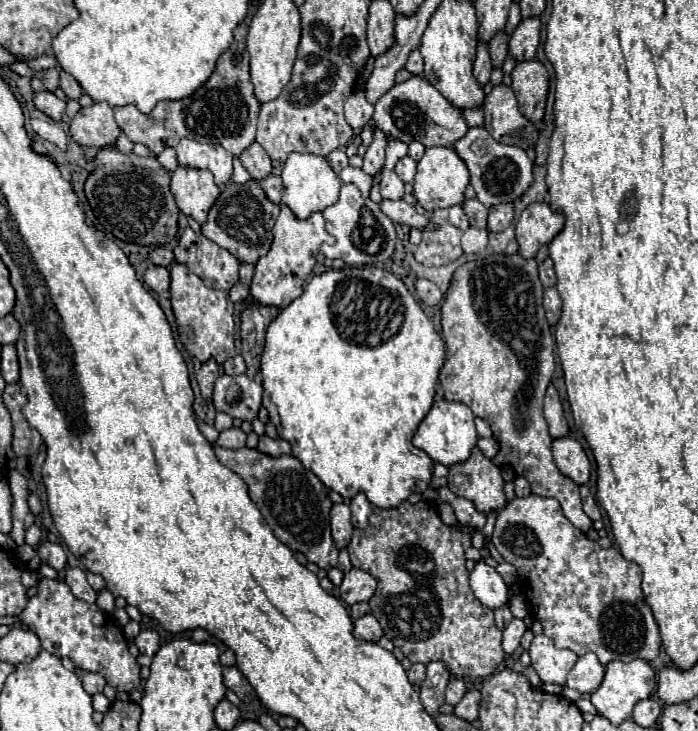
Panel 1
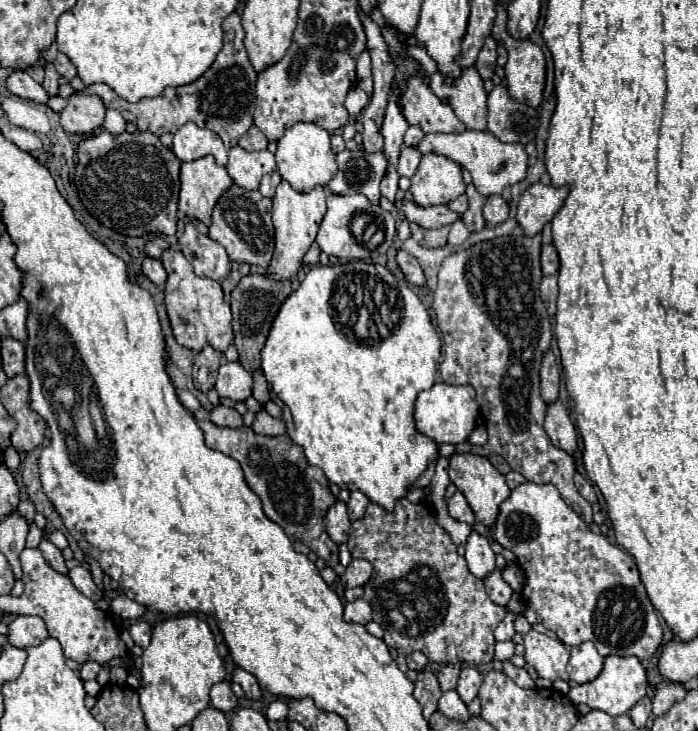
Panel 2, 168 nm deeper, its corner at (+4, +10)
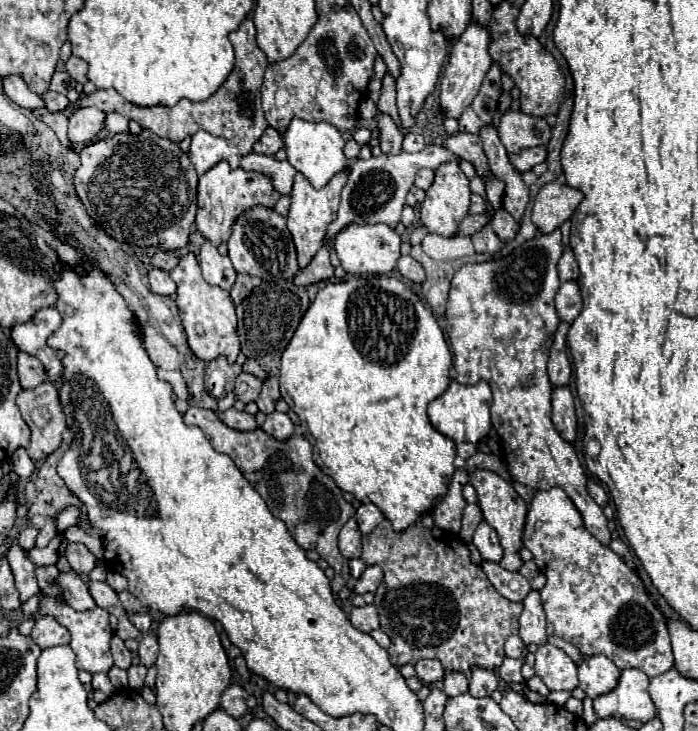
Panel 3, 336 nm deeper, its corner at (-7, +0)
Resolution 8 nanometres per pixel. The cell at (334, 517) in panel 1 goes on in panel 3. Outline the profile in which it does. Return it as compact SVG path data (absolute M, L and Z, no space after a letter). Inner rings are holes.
M351 518L339 532L339 550L345 558L359 558L361 556L361 532L359 526L355 522L355 518Z

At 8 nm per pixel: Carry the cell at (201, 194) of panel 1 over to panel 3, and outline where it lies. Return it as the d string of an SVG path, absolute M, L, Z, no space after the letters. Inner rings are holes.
M219 162L211 170L207 170L203 176L199 176L195 226L209 242L219 246L221 242L227 242L227 238L231 236L231 226L235 218L243 210L257 206L257 204L273 208L277 200L279 200L279 194L273 190L271 180L267 176L257 174L257 172L245 172L241 168L233 170L227 162Z

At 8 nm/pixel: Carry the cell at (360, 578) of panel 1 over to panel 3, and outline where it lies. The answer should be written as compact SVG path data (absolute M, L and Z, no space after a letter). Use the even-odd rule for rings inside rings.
M367 566L355 584L355 594L375 592L377 586L381 584L381 580L383 580L383 570L379 566Z

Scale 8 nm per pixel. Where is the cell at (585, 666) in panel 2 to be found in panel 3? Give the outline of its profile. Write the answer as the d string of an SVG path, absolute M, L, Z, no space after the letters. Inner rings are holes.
M597 654L579 664L579 686L589 698L597 698L617 686L619 674L621 670L605 654Z

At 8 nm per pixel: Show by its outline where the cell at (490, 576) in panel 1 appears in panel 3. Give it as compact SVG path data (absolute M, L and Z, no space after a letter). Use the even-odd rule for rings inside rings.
M481 522L479 530L475 530L473 544L481 552L483 562L501 562L503 548L499 544L499 538L497 538L495 530L487 522Z

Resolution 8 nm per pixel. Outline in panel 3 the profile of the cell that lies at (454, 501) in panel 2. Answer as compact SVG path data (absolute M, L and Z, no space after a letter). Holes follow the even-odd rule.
M467 504L463 510L463 528L459 532L463 542L471 542L473 532L477 530L477 526L483 522L483 514L481 508L477 504Z

